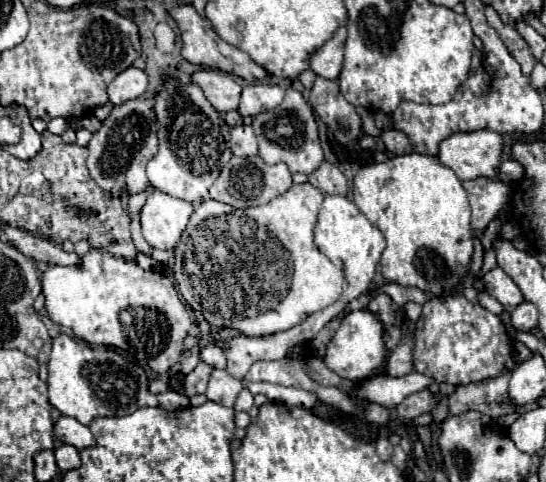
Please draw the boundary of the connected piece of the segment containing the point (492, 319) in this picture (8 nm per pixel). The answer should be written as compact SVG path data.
M455 295L451 299L429 299L421 319L415 323L415 369L435 377L439 383L467 385L487 377L497 377L503 367L513 369L513 345L501 319L477 303Z

